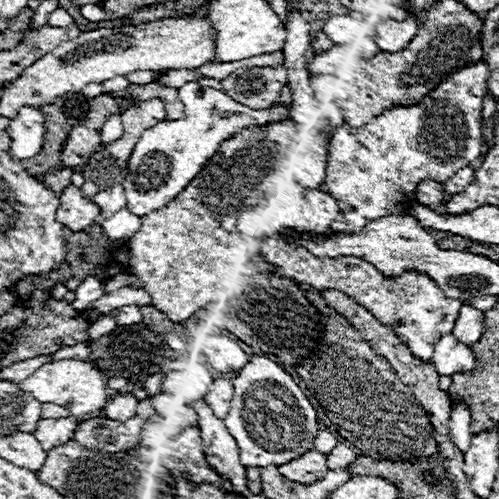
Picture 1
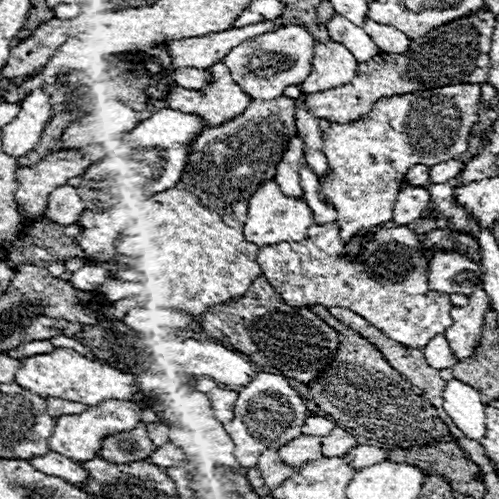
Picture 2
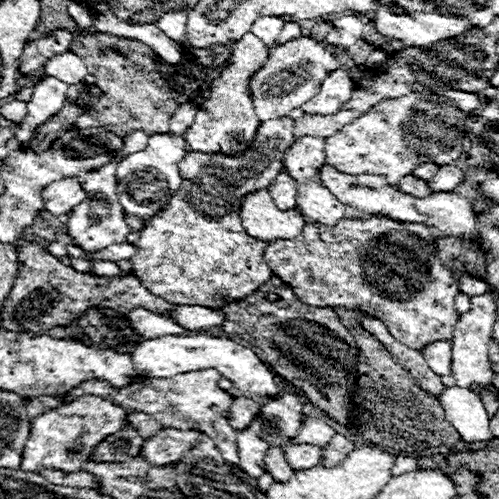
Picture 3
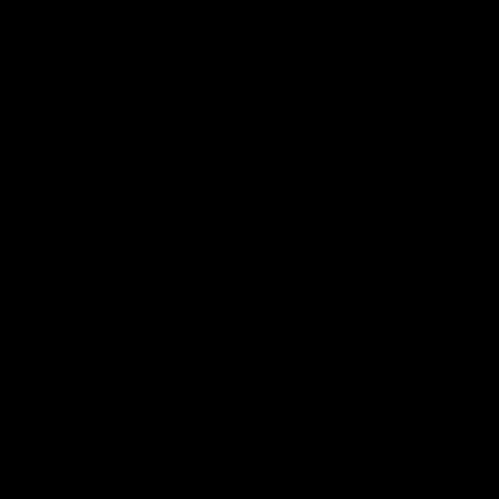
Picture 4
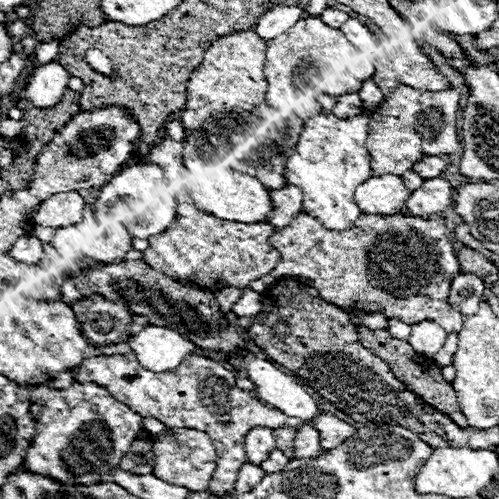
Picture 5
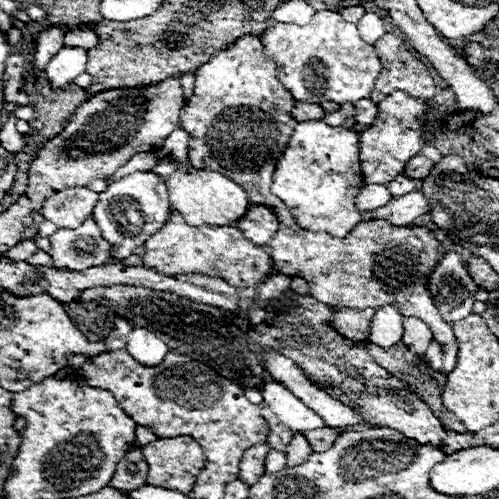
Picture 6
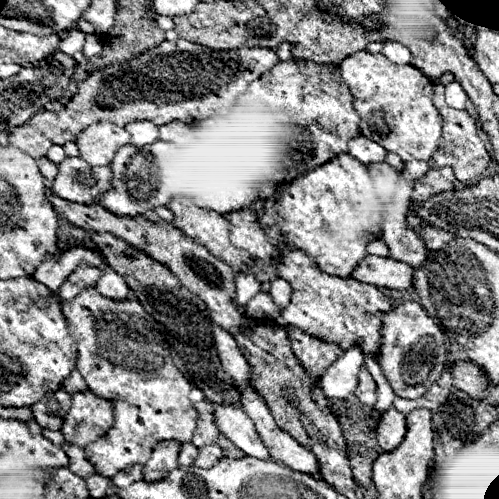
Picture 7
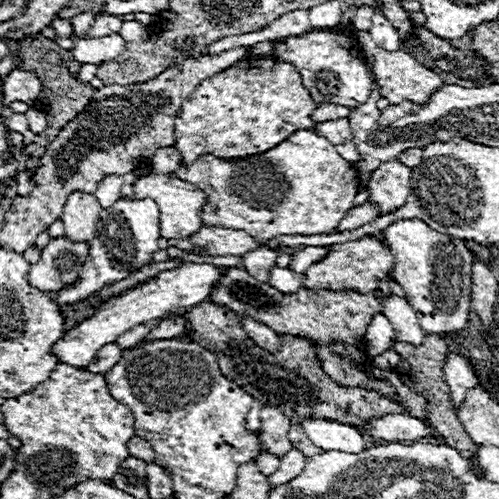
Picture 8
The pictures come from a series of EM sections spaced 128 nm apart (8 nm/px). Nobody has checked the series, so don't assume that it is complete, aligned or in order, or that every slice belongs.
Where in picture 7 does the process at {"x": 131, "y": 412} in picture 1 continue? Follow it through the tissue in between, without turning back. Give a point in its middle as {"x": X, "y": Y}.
{"x": 14, "y": 351}

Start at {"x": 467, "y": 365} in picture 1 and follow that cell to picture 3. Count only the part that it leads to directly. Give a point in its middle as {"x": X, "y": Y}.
{"x": 438, "y": 357}

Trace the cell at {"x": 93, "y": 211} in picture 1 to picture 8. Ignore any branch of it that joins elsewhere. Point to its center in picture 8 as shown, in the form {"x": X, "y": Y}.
{"x": 80, "y": 215}

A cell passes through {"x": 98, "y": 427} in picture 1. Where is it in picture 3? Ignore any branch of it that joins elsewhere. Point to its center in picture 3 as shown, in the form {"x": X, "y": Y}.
{"x": 123, "y": 446}

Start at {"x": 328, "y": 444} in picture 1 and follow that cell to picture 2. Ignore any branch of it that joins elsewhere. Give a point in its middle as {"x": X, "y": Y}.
{"x": 316, "y": 425}

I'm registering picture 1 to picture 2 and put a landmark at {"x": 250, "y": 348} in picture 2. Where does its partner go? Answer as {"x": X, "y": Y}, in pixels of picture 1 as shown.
{"x": 251, "y": 337}

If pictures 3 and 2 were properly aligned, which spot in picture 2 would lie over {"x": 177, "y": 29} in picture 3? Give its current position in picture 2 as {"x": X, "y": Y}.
{"x": 161, "y": 10}

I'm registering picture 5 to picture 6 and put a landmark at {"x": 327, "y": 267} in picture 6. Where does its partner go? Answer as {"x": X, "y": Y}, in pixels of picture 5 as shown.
{"x": 335, "y": 262}

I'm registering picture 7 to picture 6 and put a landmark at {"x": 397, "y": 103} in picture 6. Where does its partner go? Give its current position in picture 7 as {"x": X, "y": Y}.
{"x": 444, "y": 176}

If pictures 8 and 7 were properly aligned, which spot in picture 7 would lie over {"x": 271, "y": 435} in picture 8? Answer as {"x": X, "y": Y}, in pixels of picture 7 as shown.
{"x": 200, "y": 426}

